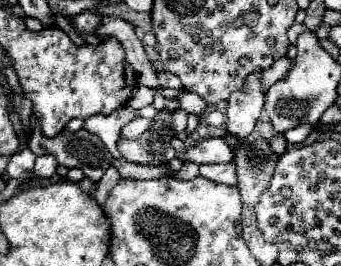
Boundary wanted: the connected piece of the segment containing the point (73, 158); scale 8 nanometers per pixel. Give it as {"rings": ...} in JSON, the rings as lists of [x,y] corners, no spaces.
{"rings":[[[37,123],[28,138],[28,148],[36,156],[44,152],[54,154],[60,166],[80,168],[84,176],[88,176],[92,182],[98,182],[104,176],[112,158],[104,142],[84,128],[74,134],[60,134],[54,138],[46,138],[42,136],[40,125]]]}

